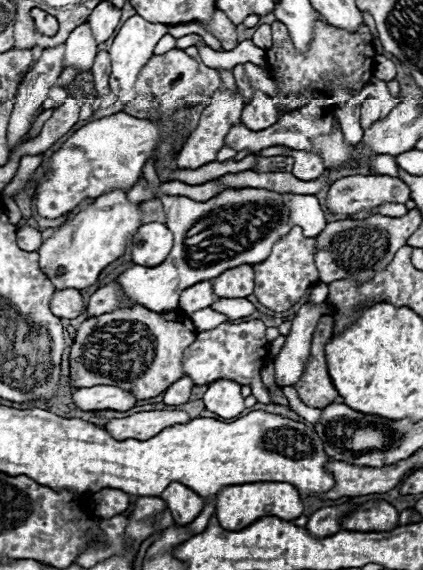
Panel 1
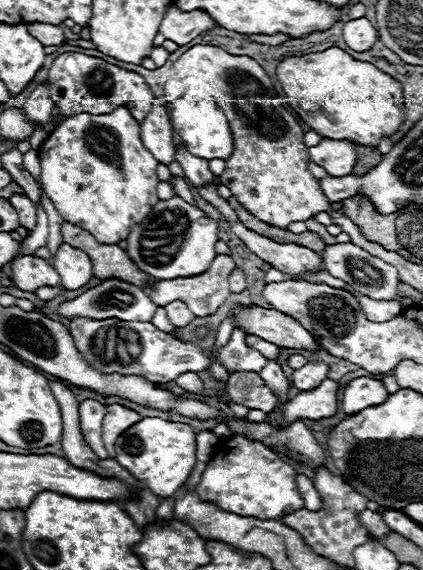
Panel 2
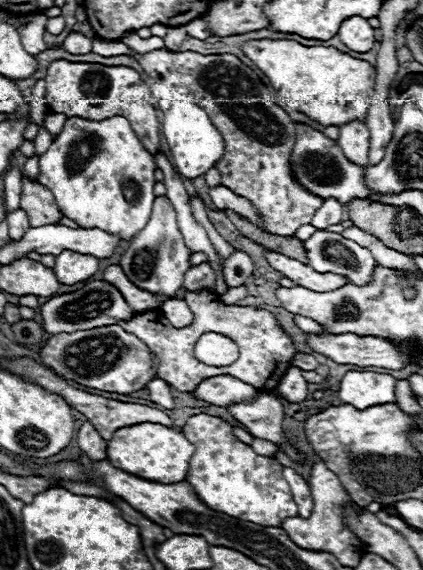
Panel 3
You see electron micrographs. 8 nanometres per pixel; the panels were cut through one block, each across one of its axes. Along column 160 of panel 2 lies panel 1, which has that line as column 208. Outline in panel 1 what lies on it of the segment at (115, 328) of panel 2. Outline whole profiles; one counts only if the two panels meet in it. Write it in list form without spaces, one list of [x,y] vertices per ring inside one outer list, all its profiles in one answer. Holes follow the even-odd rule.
[[[250,320],[250,322],[240,322],[240,324],[226,322],[214,330],[198,332],[196,340],[184,352],[186,376],[190,376],[196,386],[212,384],[220,378],[228,378],[242,386],[250,386],[258,402],[271,403],[268,392],[264,390],[262,380],[260,380],[260,368],[268,354],[268,340],[264,334],[266,334],[266,326],[260,320]]]

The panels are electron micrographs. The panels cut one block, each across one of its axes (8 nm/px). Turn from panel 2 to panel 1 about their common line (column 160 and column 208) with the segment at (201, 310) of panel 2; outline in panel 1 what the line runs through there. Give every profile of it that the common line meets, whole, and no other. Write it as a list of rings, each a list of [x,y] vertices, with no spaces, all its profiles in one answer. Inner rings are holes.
[[[204,280],[200,284],[194,284],[192,288],[186,288],[182,294],[180,294],[180,308],[188,314],[196,312],[196,310],[202,310],[202,308],[208,308],[212,302],[216,300],[214,292],[212,292],[212,282],[210,280]]]

